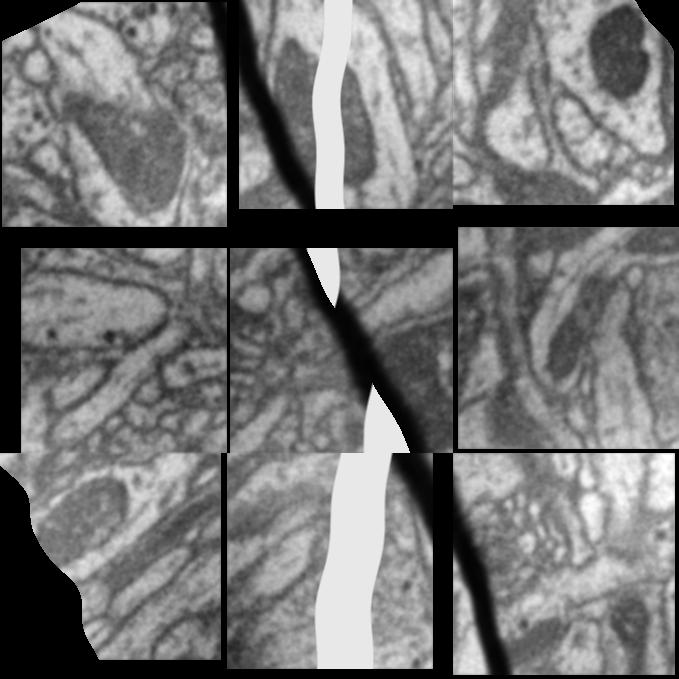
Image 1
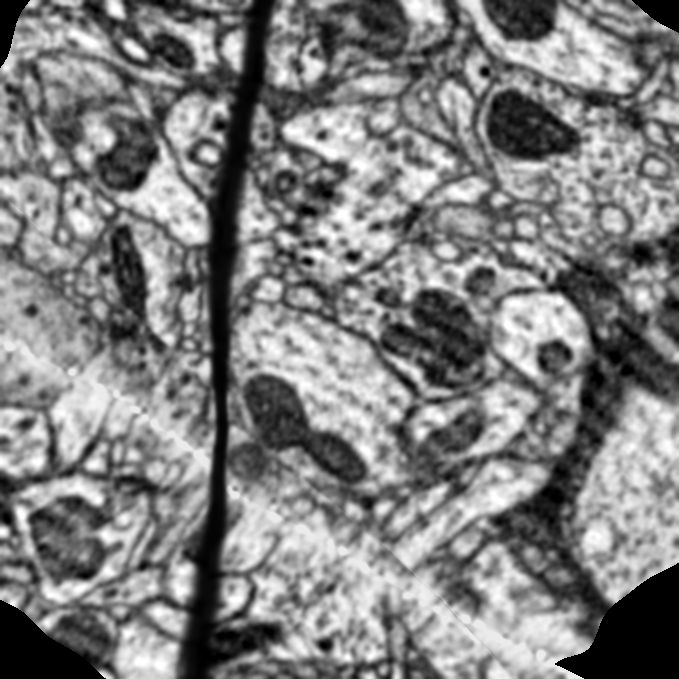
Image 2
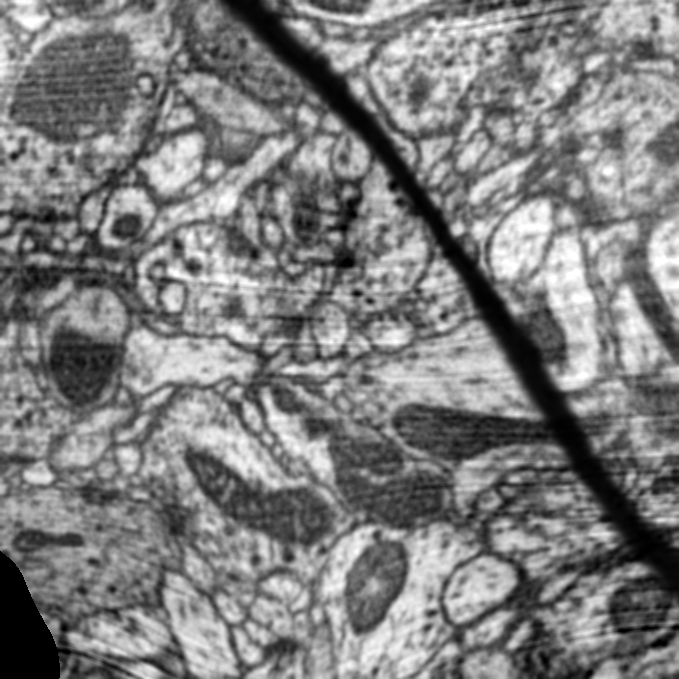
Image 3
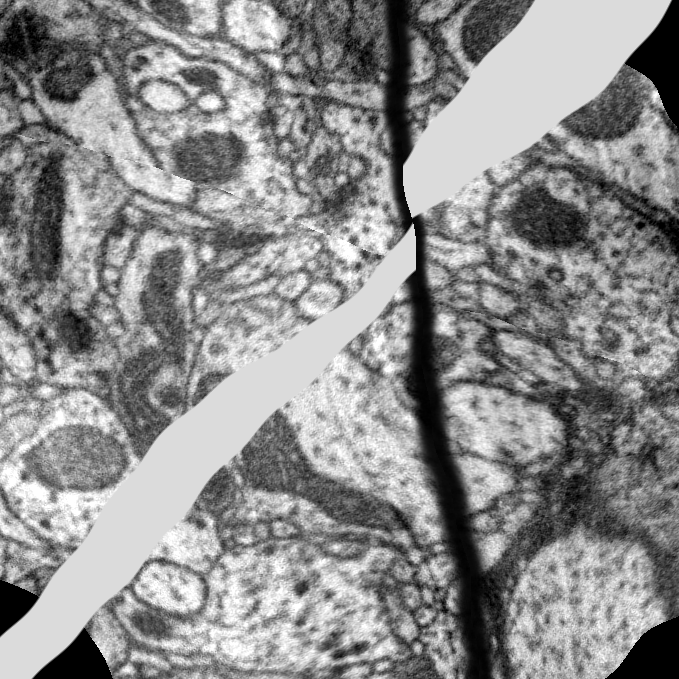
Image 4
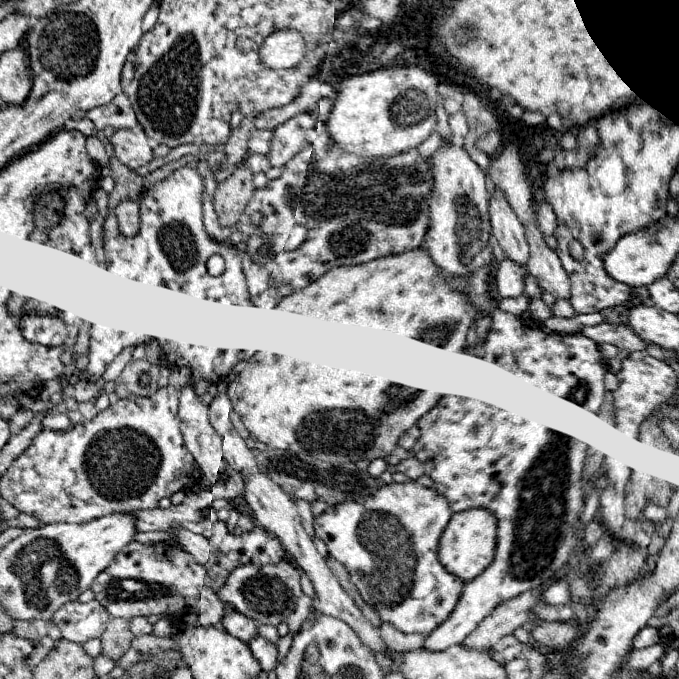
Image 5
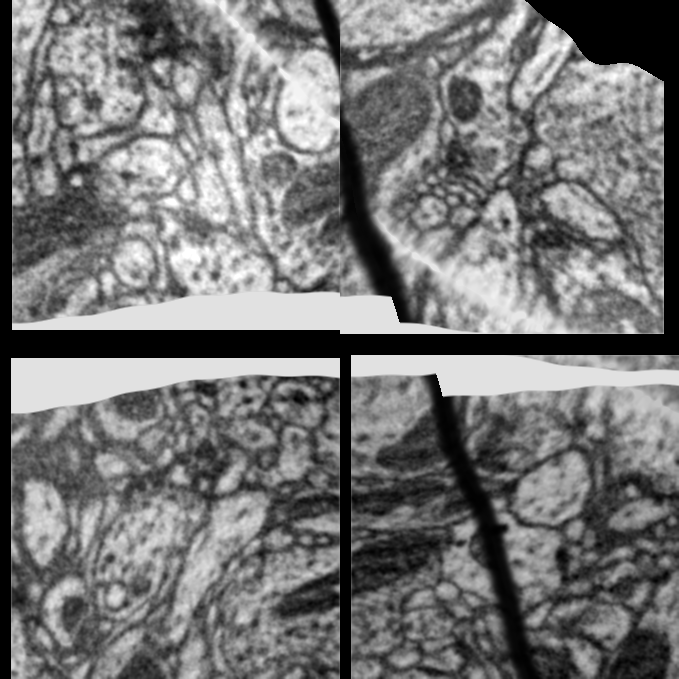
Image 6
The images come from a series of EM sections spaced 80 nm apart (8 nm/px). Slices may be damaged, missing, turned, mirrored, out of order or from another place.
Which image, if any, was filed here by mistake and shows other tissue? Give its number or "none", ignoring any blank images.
1

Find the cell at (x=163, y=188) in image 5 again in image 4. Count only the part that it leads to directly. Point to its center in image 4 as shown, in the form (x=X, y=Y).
(x=360, y=230)

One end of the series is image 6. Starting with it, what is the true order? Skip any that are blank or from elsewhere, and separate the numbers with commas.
6, 3, 4, 2, 5

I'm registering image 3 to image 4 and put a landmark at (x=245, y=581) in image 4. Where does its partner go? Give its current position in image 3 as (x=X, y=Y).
(x=520, y=525)

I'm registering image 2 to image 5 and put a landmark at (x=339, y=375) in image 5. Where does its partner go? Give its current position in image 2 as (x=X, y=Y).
(x=322, y=388)

